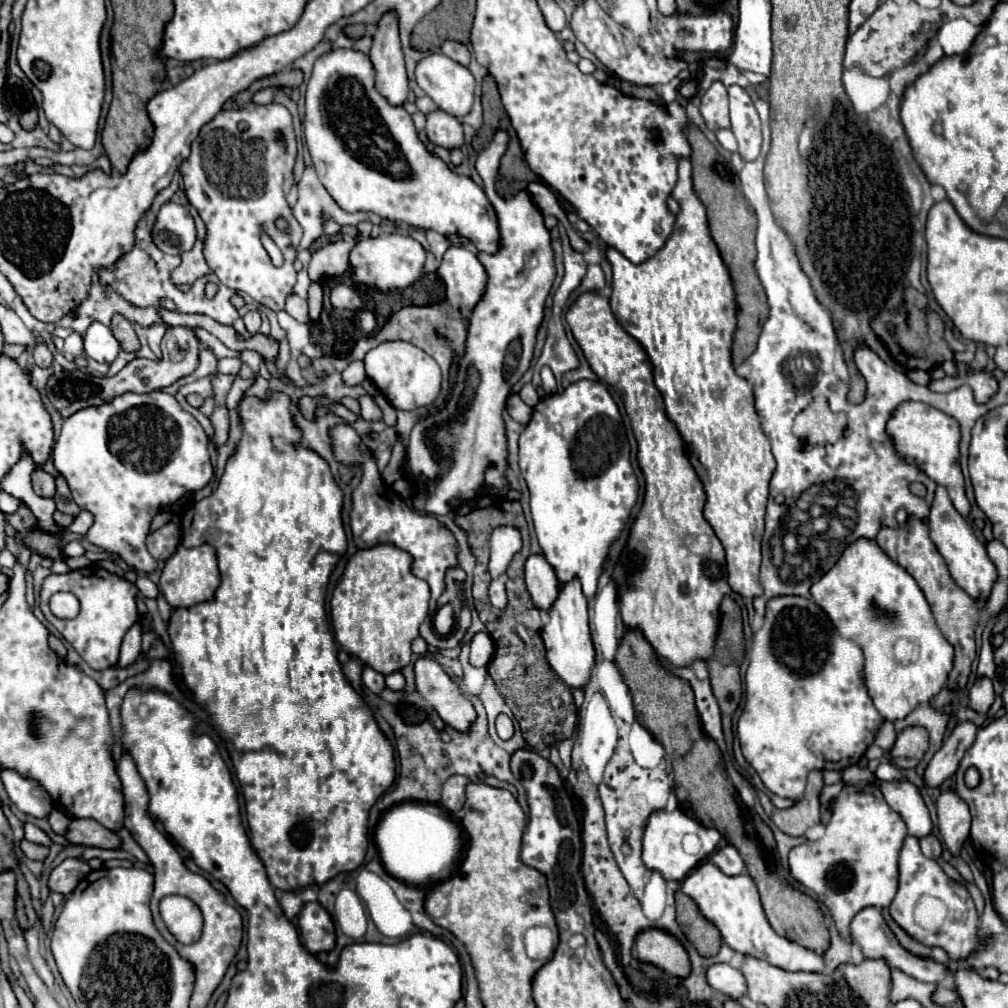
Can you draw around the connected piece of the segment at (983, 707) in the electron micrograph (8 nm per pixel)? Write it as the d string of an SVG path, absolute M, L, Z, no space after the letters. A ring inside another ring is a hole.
M988 677L976 679L976 683L972 685L972 689L968 693L968 701L970 701L970 709L974 709L976 713L986 713L994 701L992 679L988 679Z

